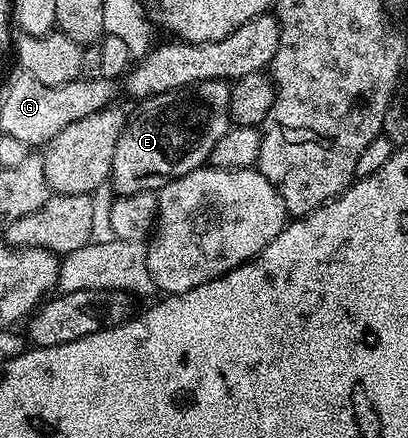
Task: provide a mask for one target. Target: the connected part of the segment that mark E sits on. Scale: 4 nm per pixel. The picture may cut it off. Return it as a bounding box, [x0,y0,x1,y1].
[111,80,231,195]

